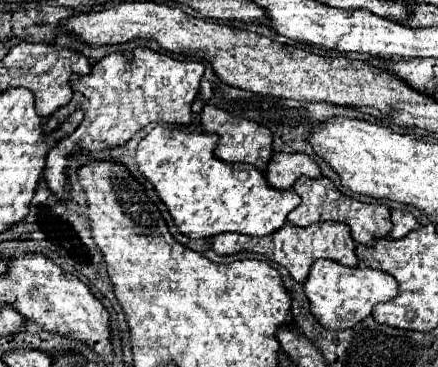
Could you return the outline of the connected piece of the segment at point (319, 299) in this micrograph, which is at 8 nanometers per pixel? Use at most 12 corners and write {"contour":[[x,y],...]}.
{"contour":[[316,259],[310,313],[348,329],[396,297],[392,275]]}

